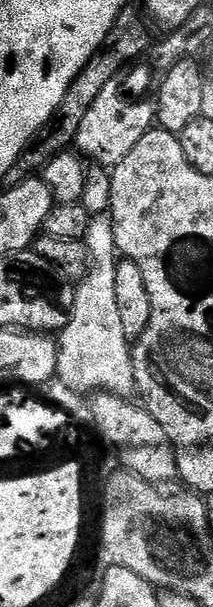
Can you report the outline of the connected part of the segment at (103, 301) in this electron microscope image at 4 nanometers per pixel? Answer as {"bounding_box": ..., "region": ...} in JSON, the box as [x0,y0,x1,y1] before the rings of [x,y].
{"bounding_box":[56,215,136,396],"region":[[[97,215],[88,226],[86,236],[86,274],[70,299],[68,324],[58,335],[56,374],[72,391],[131,396],[136,391],[132,348],[122,329],[118,301],[114,294],[114,273],[118,252],[114,225],[108,215]]]}

